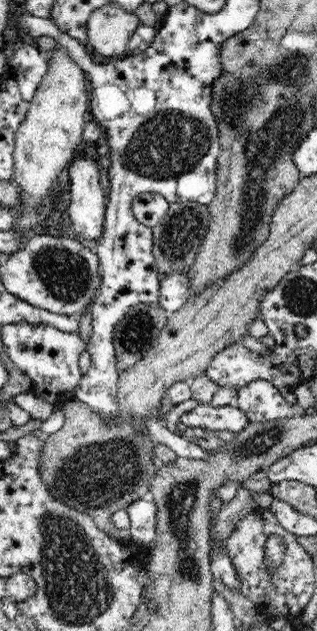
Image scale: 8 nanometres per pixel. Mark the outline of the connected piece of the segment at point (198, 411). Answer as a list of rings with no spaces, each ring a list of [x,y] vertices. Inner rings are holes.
[[[200,404],[191,412],[184,413],[180,417],[188,427],[200,427],[211,431],[228,430],[235,434],[245,430],[251,423],[241,409],[233,406],[212,406],[211,404]]]

